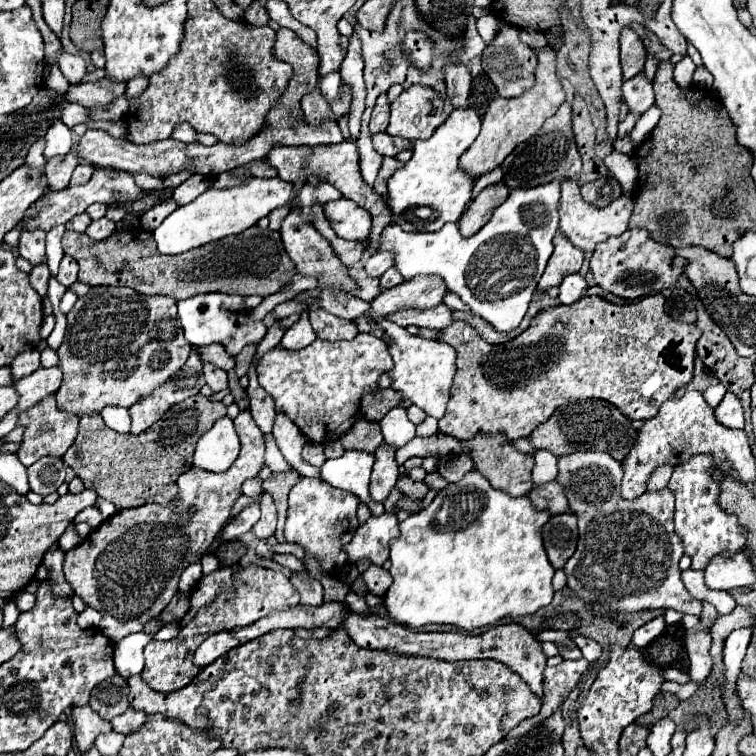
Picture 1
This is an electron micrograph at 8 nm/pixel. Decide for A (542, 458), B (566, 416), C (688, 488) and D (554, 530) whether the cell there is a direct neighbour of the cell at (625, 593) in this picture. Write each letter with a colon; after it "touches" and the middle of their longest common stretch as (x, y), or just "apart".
A: touches (557, 469)
B: touches (593, 450)
C: touches (673, 519)
D: touches (578, 537)

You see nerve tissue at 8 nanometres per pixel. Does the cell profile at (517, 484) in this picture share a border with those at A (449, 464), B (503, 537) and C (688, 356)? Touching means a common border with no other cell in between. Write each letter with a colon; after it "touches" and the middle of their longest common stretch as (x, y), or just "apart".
A: touches (472, 460)
B: touches (497, 488)
C: touches (488, 435)

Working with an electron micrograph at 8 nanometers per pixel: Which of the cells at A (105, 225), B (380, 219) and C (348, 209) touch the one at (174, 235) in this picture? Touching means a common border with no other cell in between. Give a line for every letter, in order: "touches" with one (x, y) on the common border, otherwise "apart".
A: apart
B: touches (335, 187)
C: touches (331, 200)

